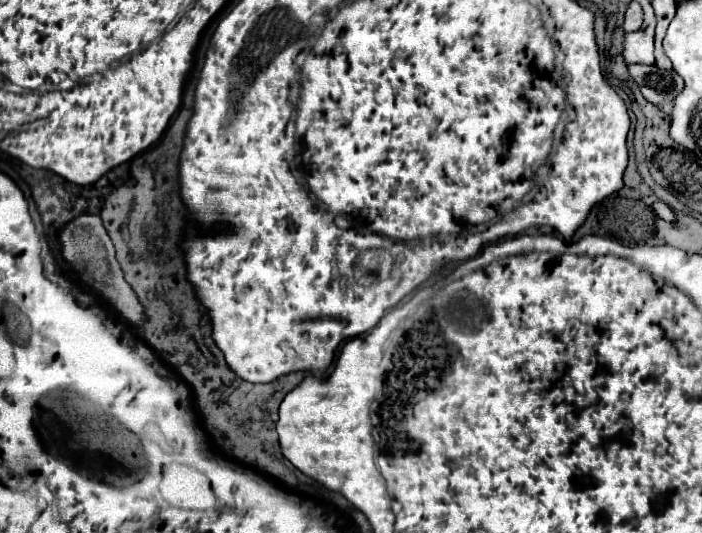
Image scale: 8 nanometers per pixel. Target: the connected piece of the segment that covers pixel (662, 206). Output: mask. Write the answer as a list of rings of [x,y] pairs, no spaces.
[[[657,201],[657,203],[653,203],[653,209],[655,209],[655,213],[657,213],[661,219],[665,219],[665,221],[677,221],[675,211],[673,211],[673,209],[671,209],[667,203]]]

